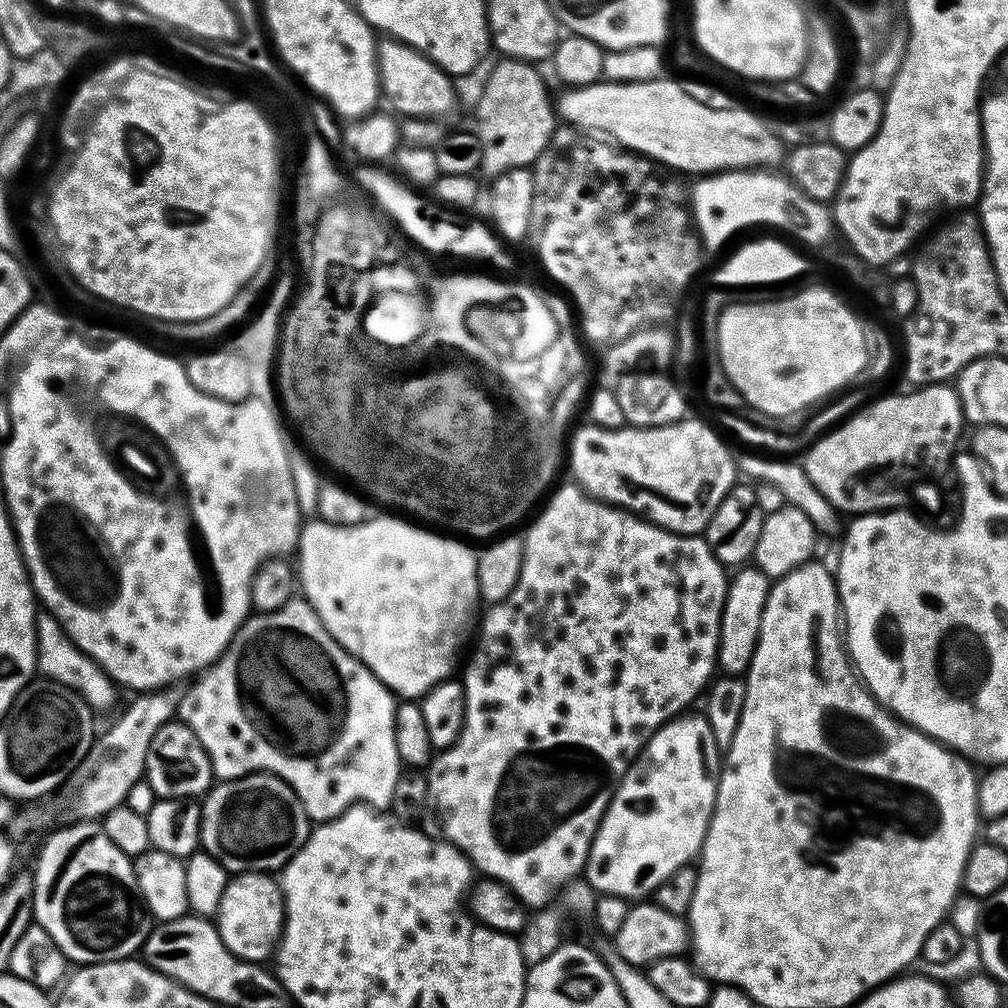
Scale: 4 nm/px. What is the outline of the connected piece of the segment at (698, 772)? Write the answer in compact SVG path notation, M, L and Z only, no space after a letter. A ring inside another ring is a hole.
M688 715L669 719L667 724L651 733L652 746L648 756L637 759L616 785L616 793L600 820L600 829L592 839L592 849L584 865L583 875L597 893L623 896L629 902L651 897L657 886L674 874L674 870L695 861L703 848L704 836L712 820L712 807L716 804L716 781L722 756L716 751L715 735L707 715ZM705 746L714 752L704 752Z

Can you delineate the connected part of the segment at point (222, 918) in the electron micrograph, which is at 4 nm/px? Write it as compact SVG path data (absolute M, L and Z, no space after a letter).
M241 872L233 875L222 894L214 923L226 950L230 950L237 958L253 962L267 961L267 956L269 959L275 953L284 930L284 898L279 883L271 875L262 872Z

